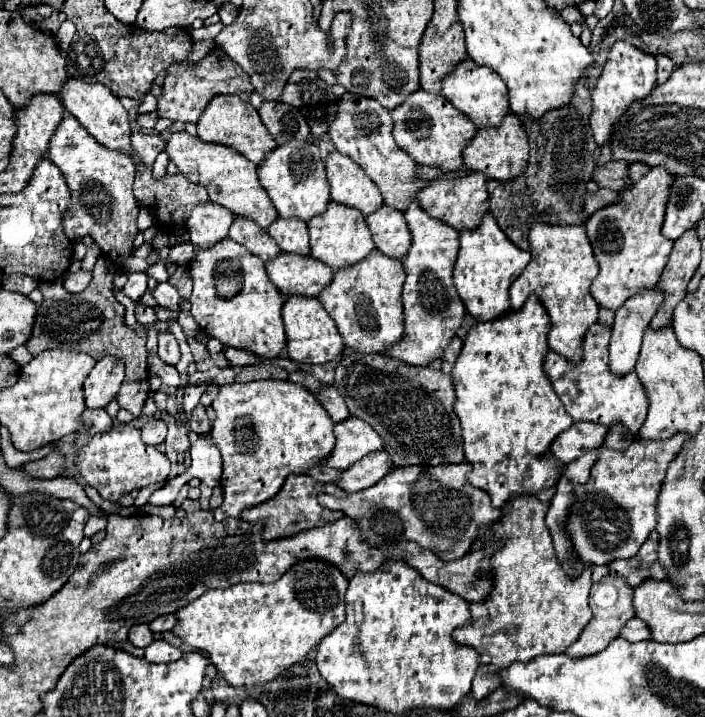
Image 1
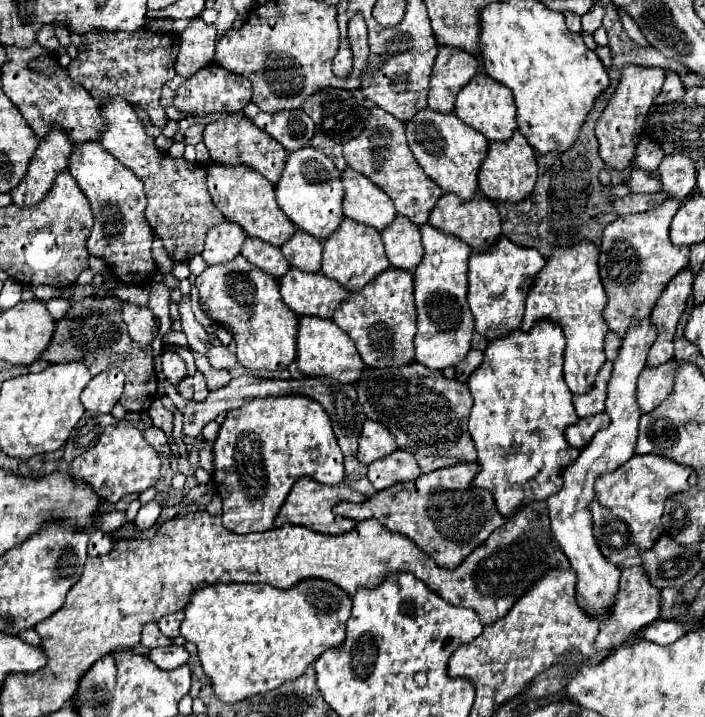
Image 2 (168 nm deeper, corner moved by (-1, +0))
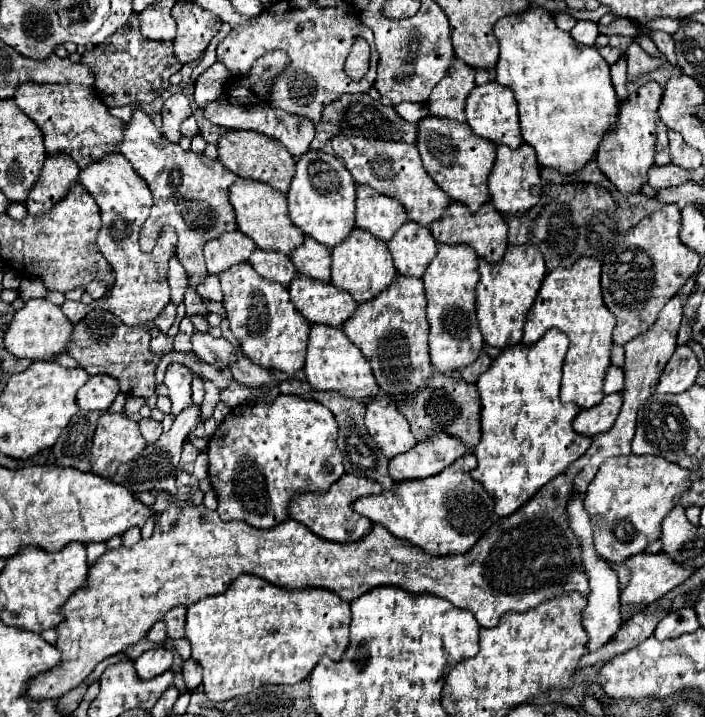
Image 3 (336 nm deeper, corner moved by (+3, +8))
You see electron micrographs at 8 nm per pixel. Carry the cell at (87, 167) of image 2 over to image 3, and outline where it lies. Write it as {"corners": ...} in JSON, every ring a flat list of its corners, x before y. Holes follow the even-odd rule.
{"corners":[[111,154,107,160,93,162,81,170,79,182,89,190,103,214,103,226,99,230,99,250,109,260,115,270,117,282,109,298,99,304,101,310,115,314,121,322,129,326,141,326,159,316,159,312,169,304,169,284,167,268,169,258,175,254,175,248,155,248,151,254,141,252,139,248,139,230,145,224,149,210,153,206,153,196,143,178,133,170,131,162,121,154]]}

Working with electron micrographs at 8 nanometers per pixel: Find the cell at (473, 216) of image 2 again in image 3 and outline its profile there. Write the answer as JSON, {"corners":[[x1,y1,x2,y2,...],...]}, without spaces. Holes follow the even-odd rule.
{"corners":[[451,202,451,206,447,208,443,220,431,224,431,234,441,244,467,244,467,246,471,246,479,254,479,258,483,258,487,262,503,260,503,252,507,252,507,246,509,246,507,244,507,224,505,224,505,218,495,208,491,208,491,202,481,206,481,210,477,214,471,214,459,202]]}

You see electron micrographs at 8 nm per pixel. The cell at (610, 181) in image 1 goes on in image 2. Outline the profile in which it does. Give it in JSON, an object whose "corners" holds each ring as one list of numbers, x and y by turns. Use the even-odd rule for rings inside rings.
{"corners":[[633,168,629,178,625,180,625,186,633,194,643,194,643,192,659,192,659,172,645,172,639,168]]}

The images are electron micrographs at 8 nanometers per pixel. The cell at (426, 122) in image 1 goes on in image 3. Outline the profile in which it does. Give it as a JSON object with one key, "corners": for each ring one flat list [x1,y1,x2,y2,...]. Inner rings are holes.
{"corners":[[433,116,423,118,419,122,417,148,421,152,425,170,437,182,437,186,451,196,451,200,463,202,469,212,477,212,491,200,487,196,487,174,491,174,491,168,495,164,497,146,485,138,475,136,467,124]]}

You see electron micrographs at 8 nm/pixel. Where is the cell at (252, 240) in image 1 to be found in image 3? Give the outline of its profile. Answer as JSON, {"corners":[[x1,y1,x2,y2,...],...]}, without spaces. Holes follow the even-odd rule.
{"corners":[[257,248,251,254,249,262,259,276,279,282,285,288,289,288,291,280,295,280,295,276,297,276,297,270,295,270,291,258,285,254,279,254,279,252,265,252,265,250]]}

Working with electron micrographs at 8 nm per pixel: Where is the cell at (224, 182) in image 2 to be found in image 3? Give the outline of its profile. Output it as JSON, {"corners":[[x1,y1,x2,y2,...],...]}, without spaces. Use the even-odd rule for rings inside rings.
{"corners":[[237,178,235,184,229,188,229,200,235,208,239,230,255,240,261,250,273,250,289,256,291,250,303,244,303,232,299,232,299,228,295,228,295,224,291,224,291,218,287,216,287,198,271,186,255,180]]}

